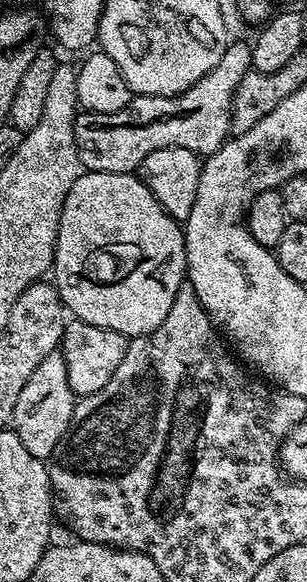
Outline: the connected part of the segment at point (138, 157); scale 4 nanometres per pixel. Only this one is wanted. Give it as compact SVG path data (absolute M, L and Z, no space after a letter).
M227 42L224 57L216 61L216 69L179 95L134 95L130 103L124 105L124 109L116 109L116 113L79 113L74 132L83 168L129 175L137 172L144 157L156 153L156 149L179 147L199 157L220 149L230 135L230 110L236 85L240 85L244 73L252 70L250 49L249 42Z

